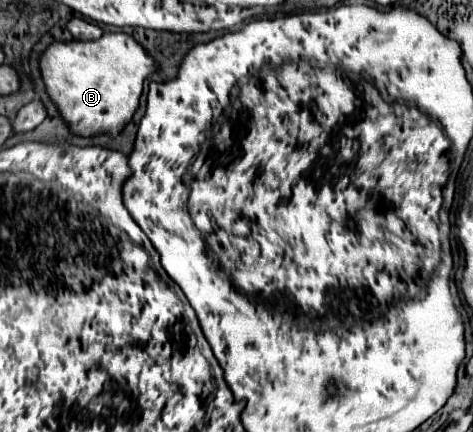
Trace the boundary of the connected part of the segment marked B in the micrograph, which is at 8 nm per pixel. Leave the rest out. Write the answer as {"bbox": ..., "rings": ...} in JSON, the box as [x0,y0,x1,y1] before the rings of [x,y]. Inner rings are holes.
{"bbox":[41,32,151,137],"rings":[[[123,32],[105,33],[97,41],[53,43],[41,57],[41,75],[49,95],[65,121],[71,123],[71,131],[83,137],[97,133],[117,135],[133,117],[143,81],[151,73],[151,59],[143,47]]]}

